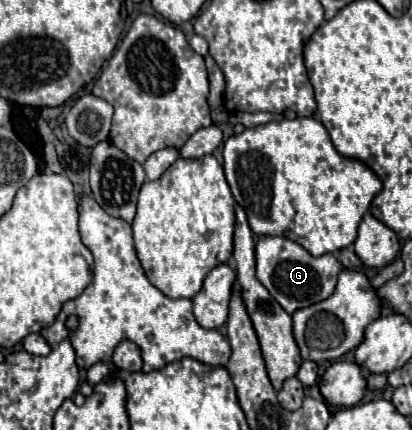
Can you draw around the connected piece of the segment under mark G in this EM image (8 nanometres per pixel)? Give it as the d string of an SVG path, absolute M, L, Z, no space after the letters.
M261 236L255 244L255 260L257 280L289 314L293 314L297 308L305 308L331 296L341 272L341 264L333 254L323 254L315 258L301 244L283 236Z

